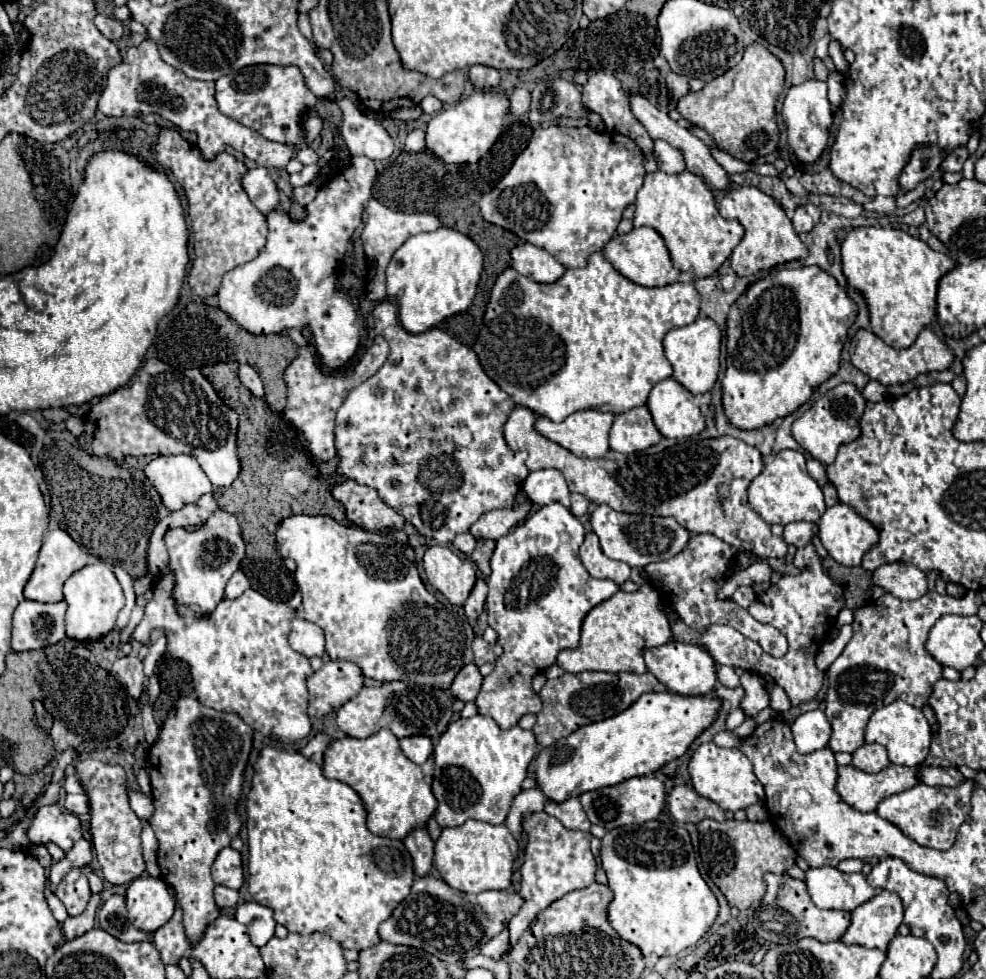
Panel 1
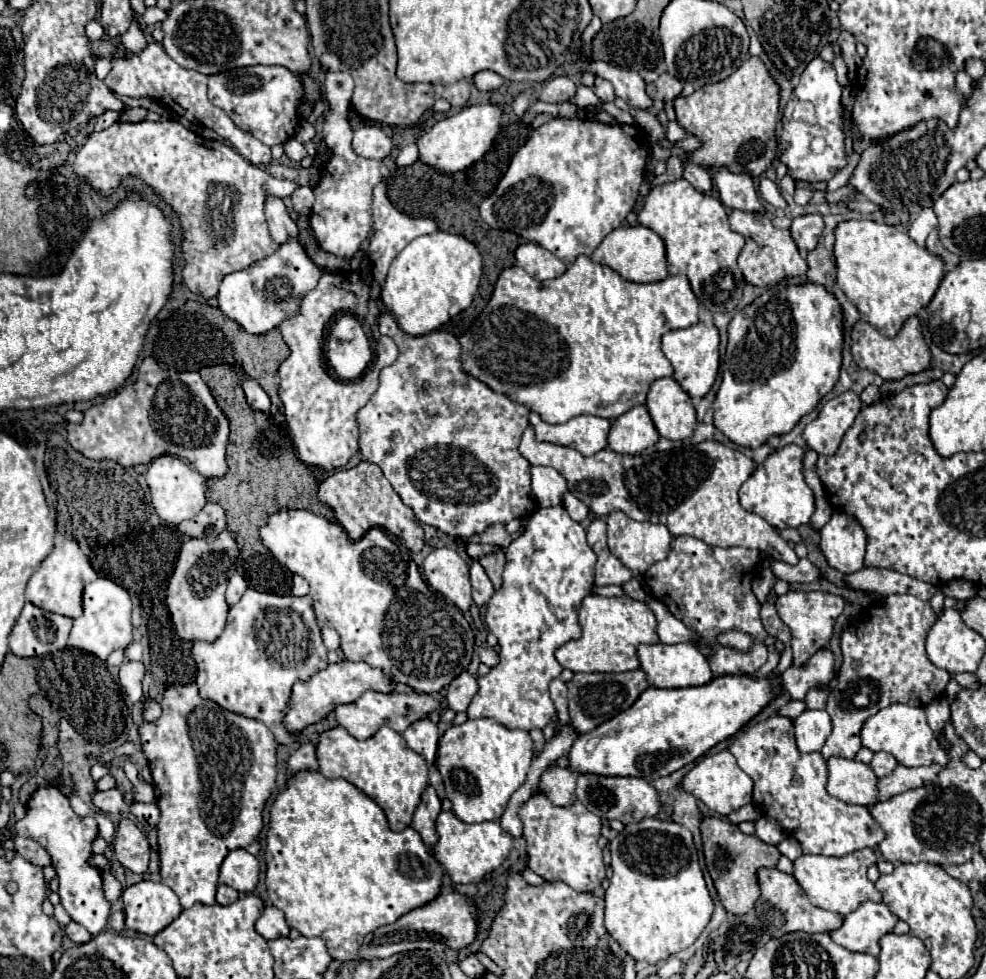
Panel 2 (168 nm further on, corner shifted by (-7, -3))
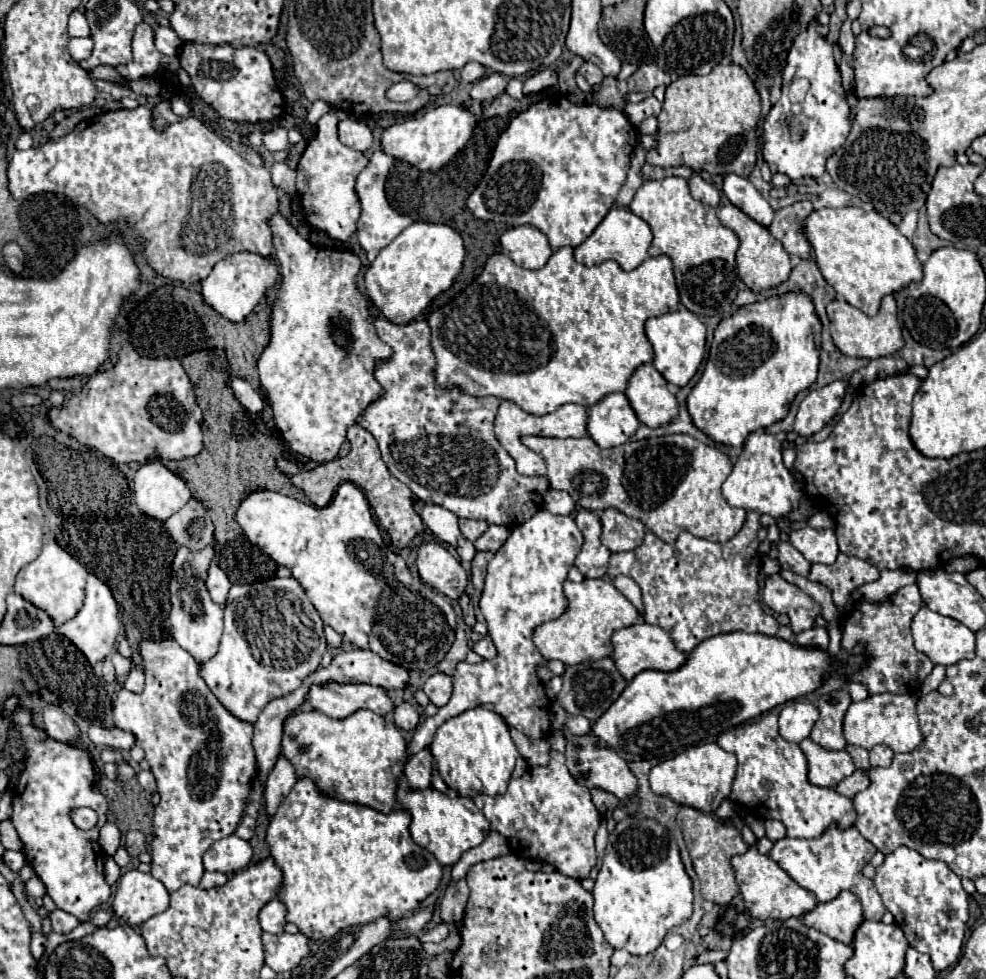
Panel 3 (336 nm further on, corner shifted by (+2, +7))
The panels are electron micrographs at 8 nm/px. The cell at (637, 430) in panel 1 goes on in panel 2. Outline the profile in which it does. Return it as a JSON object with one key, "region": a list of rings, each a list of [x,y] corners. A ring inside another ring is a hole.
{"region":[[[633,406],[611,422],[607,446],[619,454],[637,454],[659,440],[659,432],[647,416],[647,408]]]}

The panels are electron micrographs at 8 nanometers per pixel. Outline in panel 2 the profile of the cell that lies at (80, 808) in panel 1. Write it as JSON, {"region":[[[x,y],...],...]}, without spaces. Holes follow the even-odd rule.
{"region":[[[111,788],[107,792],[97,792],[95,798],[93,798],[93,804],[101,812],[121,814],[121,812],[127,812],[129,810],[129,806],[123,800],[123,796],[125,796],[125,792],[121,788]]]}

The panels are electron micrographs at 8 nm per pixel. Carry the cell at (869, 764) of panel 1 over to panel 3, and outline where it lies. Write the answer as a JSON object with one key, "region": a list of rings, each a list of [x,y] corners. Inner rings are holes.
{"region":[[[874,746],[870,750],[870,766],[878,768],[878,766],[890,766],[894,752],[888,746]]]}

